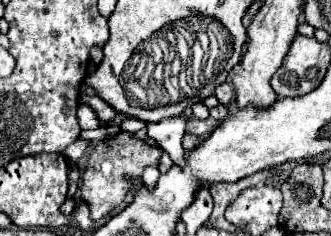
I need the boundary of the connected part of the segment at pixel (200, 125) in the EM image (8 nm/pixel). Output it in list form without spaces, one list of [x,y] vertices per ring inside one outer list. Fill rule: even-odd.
[[[189,116],[189,122],[187,122],[187,132],[207,136],[209,132],[213,132],[213,128],[217,128],[217,124],[221,124],[221,120],[211,118],[211,116],[209,116],[207,120],[197,120],[197,118]]]

